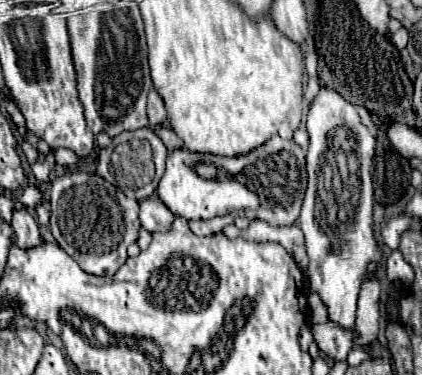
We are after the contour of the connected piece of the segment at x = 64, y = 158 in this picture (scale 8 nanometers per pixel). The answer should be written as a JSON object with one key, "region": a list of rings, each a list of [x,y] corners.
{"region":[[[66,148],[54,150],[54,156],[56,156],[56,164],[66,166],[66,168],[72,168],[72,166],[76,166],[80,162],[80,158],[72,150],[66,150]]]}

